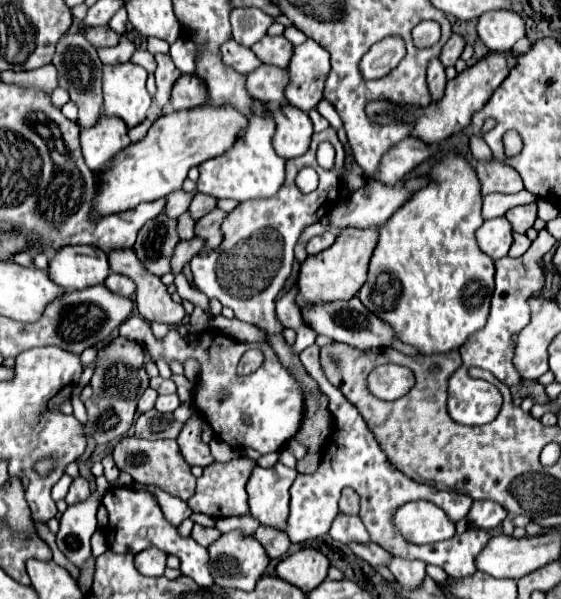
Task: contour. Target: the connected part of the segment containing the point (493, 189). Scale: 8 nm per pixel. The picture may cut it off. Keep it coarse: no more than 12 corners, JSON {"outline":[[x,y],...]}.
{"outline":[[492,157],[476,161],[480,193],[518,193],[520,173]]}

